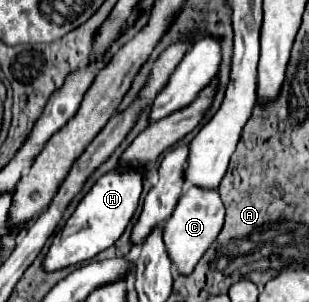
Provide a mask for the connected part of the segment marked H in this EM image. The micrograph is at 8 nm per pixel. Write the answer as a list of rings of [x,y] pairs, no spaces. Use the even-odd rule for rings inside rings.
[[[115,167],[107,175],[103,175],[91,191],[81,199],[75,213],[67,219],[63,229],[59,229],[53,237],[53,243],[43,259],[43,271],[59,271],[69,265],[85,263],[93,259],[97,253],[111,247],[129,225],[143,189],[143,171],[129,167]]]

